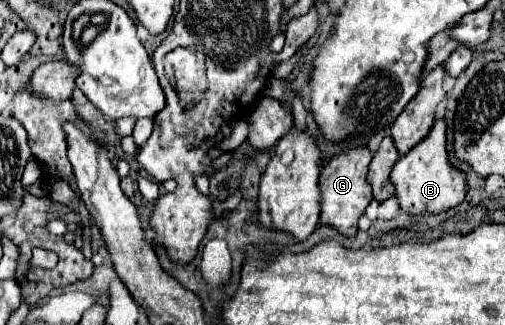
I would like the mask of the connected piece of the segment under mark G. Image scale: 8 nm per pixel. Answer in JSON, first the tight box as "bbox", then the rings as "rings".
{"bbox":[320,145,372,237],"rings":[[[366,145],[352,147],[344,153],[334,155],[324,163],[320,173],[320,191],[322,191],[322,221],[324,225],[336,227],[340,233],[354,237],[358,231],[358,217],[364,213],[372,199],[372,187],[366,181],[368,165],[372,161],[372,151]]]}

